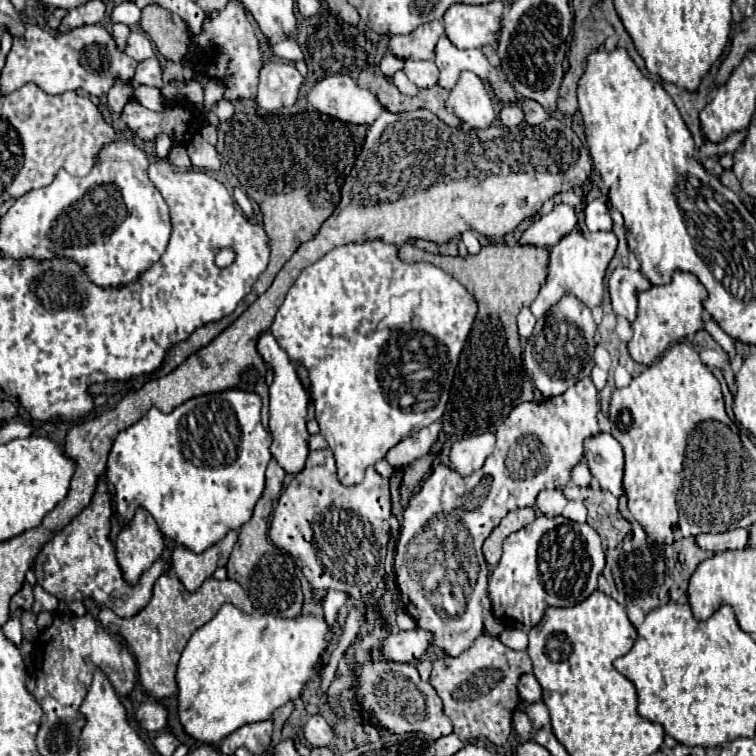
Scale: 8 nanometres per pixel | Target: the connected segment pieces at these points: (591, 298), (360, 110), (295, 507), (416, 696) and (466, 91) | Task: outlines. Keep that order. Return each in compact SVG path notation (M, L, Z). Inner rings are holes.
M574 229L572 233L568 233L558 245L554 245L550 249L550 265L548 265L548 279L544 283L544 287L540 289L540 295L536 297L536 301L532 303L532 313L536 317L542 317L550 305L554 305L562 295L574 293L584 305L588 307L596 307L600 305L602 297L604 297L604 275L606 275L606 267L610 263L610 259L614 257L618 239L614 233L582 233L578 229Z
M350 75L320 79L308 91L306 99L318 113L356 125L372 125L382 113L382 105L376 95L358 87Z
M320 449L310 451L306 467L280 495L270 523L270 539L298 561L312 589L336 589L358 601L366 599L384 577L390 515L386 477L368 467L362 483L344 487L336 475L332 449Z
M372 661L360 669L358 677L358 701L360 707L372 717L378 725L390 729L392 733L422 731L432 739L440 739L452 733L452 723L442 711L442 701L430 683L424 683L418 677L418 671L410 663L388 663Z
M462 71L458 83L450 91L448 107L454 111L458 119L468 123L472 129L490 127L496 119L494 105L492 105L492 93L490 87L484 85L484 89L474 89L468 81L482 81L472 71Z

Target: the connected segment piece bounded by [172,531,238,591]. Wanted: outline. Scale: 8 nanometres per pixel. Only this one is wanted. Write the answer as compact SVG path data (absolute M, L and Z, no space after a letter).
M230 531L222 541L208 547L204 553L192 553L190 549L178 545L172 553L172 569L186 587L186 591L196 591L202 581L212 577L212 573L226 565L228 555L238 539L236 531Z

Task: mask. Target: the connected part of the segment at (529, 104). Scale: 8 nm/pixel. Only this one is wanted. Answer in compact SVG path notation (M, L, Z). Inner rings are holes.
M522 101L524 103L524 115L526 115L526 121L530 123L530 125L540 125L542 121L546 121L550 115L548 115L548 111L540 105L540 103L536 103L536 101Z

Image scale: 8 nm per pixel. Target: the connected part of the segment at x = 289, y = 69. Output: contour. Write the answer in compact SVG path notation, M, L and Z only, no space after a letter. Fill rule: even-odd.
M266 63L260 69L260 83L256 93L258 107L274 111L294 105L302 81L302 75L292 63Z

